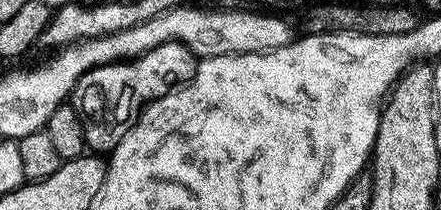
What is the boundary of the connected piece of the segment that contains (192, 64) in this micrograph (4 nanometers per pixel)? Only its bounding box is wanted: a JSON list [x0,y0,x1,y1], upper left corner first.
[71,43,199,157]

